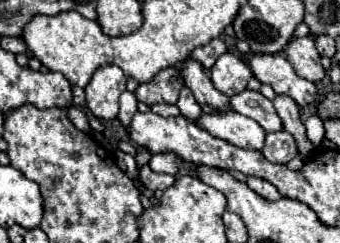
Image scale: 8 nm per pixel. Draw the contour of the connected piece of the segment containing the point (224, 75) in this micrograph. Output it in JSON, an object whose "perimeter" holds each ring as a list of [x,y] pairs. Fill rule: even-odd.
{"perimeter":[[[225,53],[217,59],[217,63],[211,67],[211,75],[213,85],[229,97],[243,91],[247,87],[247,81],[253,77],[249,65],[231,53]]]}

